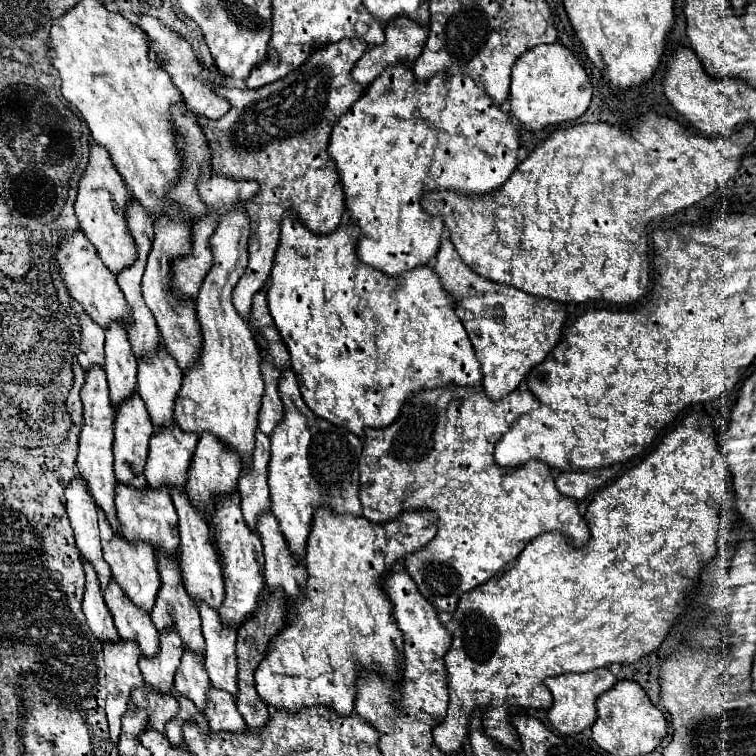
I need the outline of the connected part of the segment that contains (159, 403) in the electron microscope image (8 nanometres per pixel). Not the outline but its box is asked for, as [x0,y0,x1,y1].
[137,349,183,431]

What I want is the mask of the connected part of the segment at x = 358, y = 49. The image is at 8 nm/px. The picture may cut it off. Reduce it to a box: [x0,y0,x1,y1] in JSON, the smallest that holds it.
[199,39,367,323]

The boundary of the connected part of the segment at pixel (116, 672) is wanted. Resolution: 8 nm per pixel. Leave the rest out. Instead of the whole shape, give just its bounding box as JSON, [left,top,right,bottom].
[105,641,143,743]

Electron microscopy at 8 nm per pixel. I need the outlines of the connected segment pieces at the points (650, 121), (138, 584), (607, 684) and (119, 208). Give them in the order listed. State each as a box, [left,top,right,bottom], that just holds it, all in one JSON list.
[[423,113,753,305],[99,511,161,611],[545,669,617,735],[75,145,137,275]]

